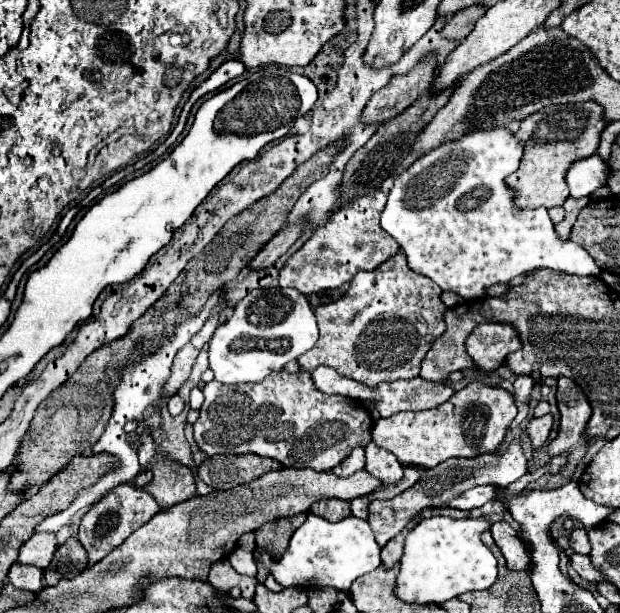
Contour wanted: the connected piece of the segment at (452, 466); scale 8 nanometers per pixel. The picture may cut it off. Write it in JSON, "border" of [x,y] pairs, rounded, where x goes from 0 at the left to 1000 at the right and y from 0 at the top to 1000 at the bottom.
{"border":[[[829,715],[819,728],[800,734],[800,737],[781,737],[765,747],[726,747],[706,757],[703,763],[694,763],[684,770],[684,777],[655,803],[635,809],[632,816],[600,816],[597,819],[597,838],[594,852],[603,865],[603,874],[613,891],[619,891],[629,878],[635,878],[677,832],[684,829],[710,829],[723,822],[729,812],[739,812],[745,803],[774,793],[774,790],[797,790],[816,796],[829,783],[842,780],[852,770],[852,750],[845,741],[845,731],[835,715]]]}

